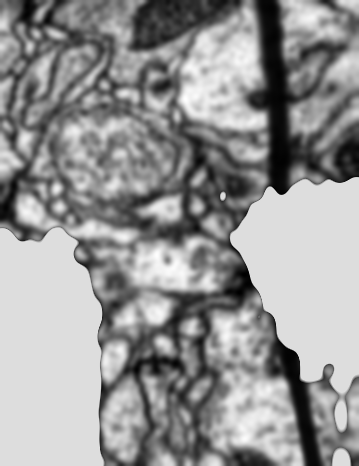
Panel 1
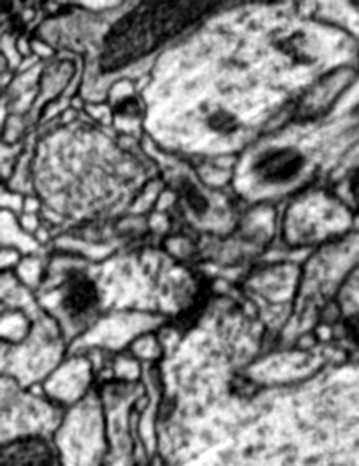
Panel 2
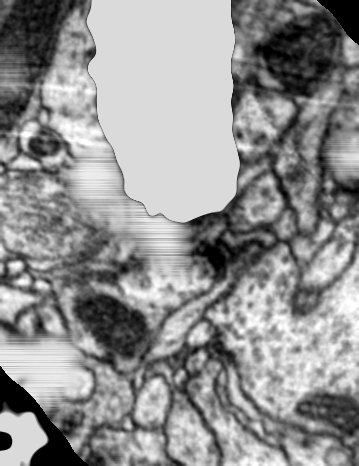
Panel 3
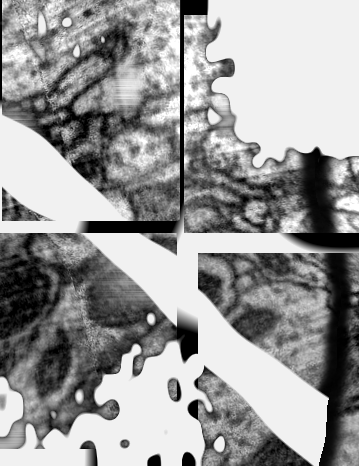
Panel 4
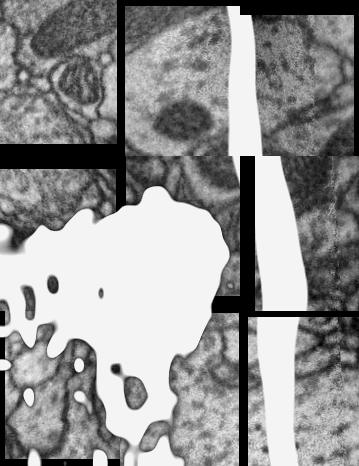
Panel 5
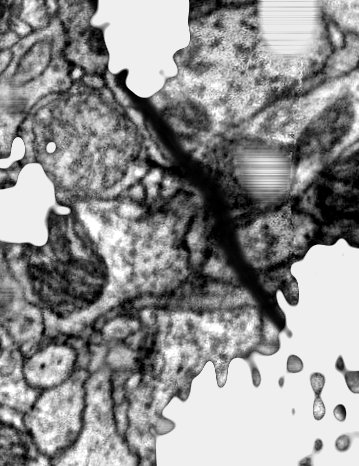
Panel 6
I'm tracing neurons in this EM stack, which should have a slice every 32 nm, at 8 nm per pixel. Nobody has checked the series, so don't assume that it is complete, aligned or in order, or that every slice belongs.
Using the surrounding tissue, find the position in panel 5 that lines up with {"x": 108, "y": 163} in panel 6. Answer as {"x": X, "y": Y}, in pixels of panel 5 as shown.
{"x": 60, "y": 187}

